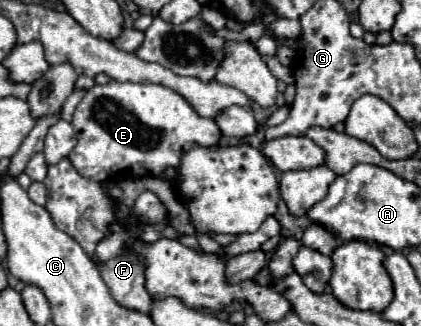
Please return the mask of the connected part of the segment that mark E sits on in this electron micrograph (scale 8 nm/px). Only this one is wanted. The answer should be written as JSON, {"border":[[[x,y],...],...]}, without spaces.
{"border":[[[117,80],[87,90],[71,124],[77,134],[77,146],[71,150],[69,160],[81,176],[95,182],[139,176],[161,178],[167,166],[179,166],[179,158],[193,144],[213,146],[221,136],[215,120],[201,118],[175,90],[161,84]]]}

